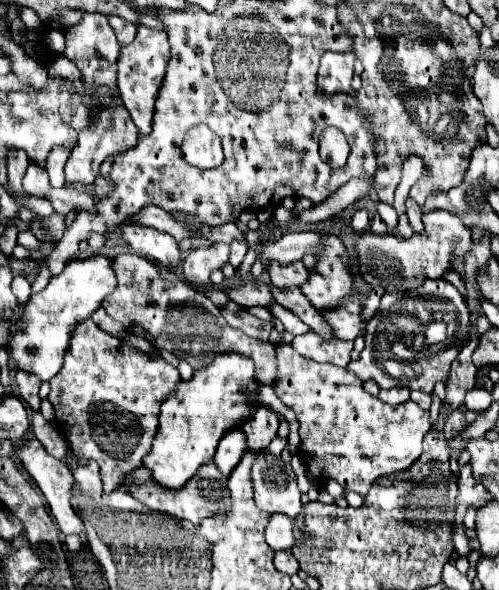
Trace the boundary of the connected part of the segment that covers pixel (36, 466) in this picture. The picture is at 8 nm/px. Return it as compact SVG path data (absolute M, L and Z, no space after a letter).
M36 438L28 440L28 442L18 450L18 456L20 456L24 468L30 472L30 476L36 480L38 488L42 490L42 494L46 496L46 500L48 500L48 504L50 504L50 510L52 510L52 516L56 518L56 522L58 522L62 534L76 534L76 536L80 536L80 540L82 540L84 546L86 546L86 528L84 528L84 522L82 522L82 518L76 514L76 510L74 510L72 504L70 504L70 496L72 496L70 492L72 492L72 486L74 486L74 476L72 476L72 472L68 470L68 466L66 466L62 460L52 458Z

